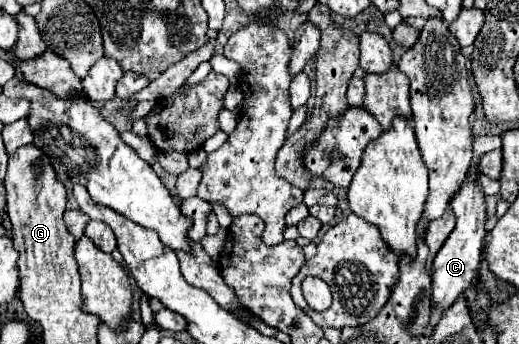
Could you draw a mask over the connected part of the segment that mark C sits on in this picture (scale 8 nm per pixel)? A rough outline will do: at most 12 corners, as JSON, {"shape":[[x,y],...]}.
{"shape":[[475,178],[451,200],[457,226],[431,266],[431,306],[477,278],[485,200]]}

